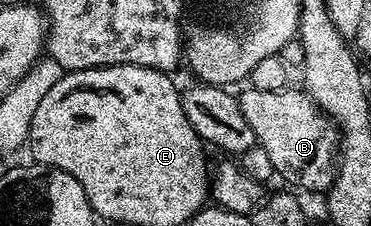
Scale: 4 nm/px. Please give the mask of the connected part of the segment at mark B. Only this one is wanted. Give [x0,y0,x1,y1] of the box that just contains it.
[240,87,340,194]

